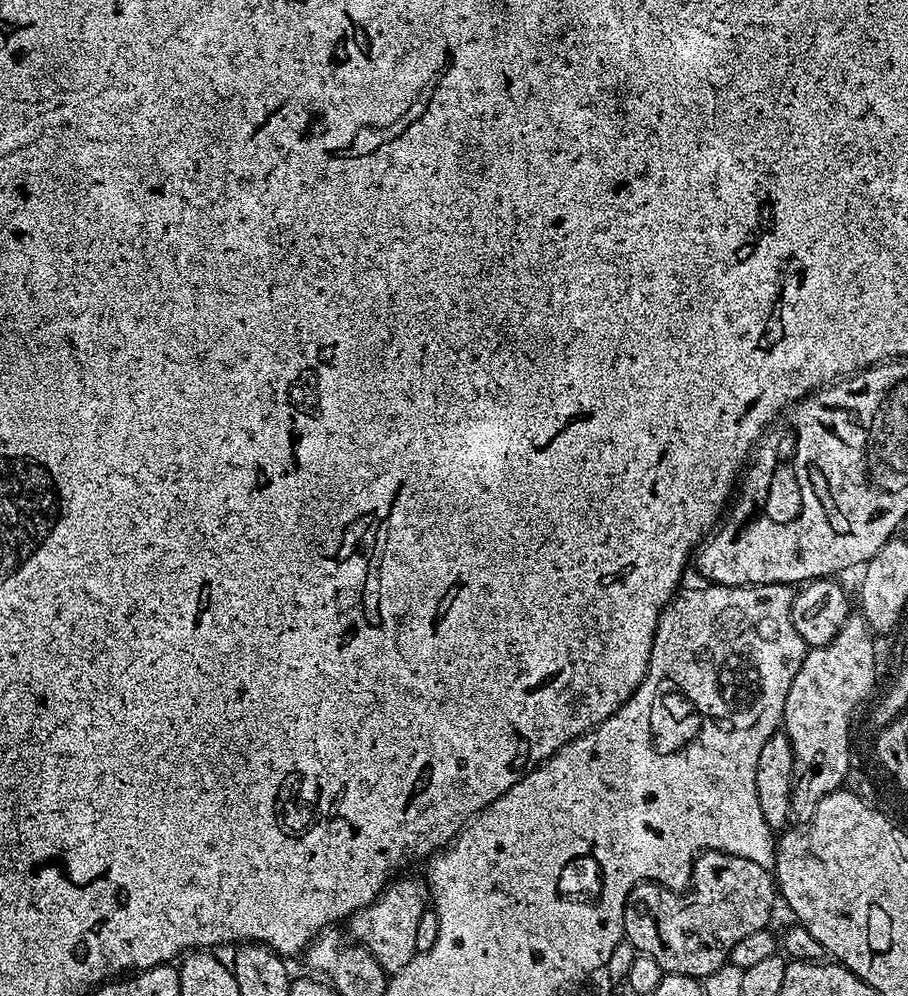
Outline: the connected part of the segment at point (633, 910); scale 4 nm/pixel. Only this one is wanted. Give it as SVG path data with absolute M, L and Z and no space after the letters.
M702 852L692 864L692 883L683 894L663 888L661 884L636 884L624 903L624 940L636 947L641 956L654 958L666 974L705 978L724 964L742 938L769 927L772 907L778 904L778 889L771 871L750 858L738 858L725 852Z

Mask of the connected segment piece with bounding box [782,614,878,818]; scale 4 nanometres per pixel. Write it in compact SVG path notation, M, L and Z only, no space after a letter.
M863 615L849 616L834 642L809 648L798 674L794 674L794 682L790 682L782 731L790 738L794 750L792 810L797 817L812 816L826 794L845 787L844 779L852 764L852 740L848 731L852 728L856 707L863 705L870 695L872 658L878 653L878 646L872 639L874 633Z

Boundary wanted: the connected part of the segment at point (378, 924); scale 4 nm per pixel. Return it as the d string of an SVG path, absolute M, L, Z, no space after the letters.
M407 876L393 879L384 889L379 900L358 910L346 921L349 932L347 935L369 949L375 960L389 974L402 970L406 962L410 962L418 955L414 946L418 922L422 919L422 914L426 911L426 905L430 900L427 883L423 879L415 880L414 877Z

